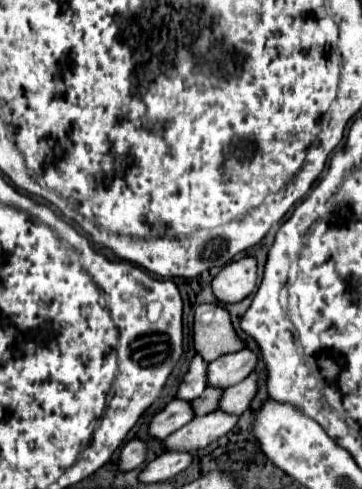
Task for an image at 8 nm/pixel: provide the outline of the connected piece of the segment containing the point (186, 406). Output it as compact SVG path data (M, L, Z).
M173 399L161 413L155 415L155 419L151 421L151 435L165 439L171 433L175 433L177 429L181 429L183 425L187 425L191 419L195 417L193 405L185 399Z

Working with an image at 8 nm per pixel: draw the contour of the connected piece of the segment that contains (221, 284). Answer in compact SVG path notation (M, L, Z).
M243 257L225 265L213 279L213 293L221 303L237 303L257 287L257 259Z

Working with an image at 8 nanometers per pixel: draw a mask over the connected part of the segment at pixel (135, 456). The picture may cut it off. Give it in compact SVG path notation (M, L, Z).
M141 439L129 441L121 451L119 469L129 471L129 469L135 469L135 467L143 465L145 459L147 459L147 453L149 453L149 445L145 441L141 441Z

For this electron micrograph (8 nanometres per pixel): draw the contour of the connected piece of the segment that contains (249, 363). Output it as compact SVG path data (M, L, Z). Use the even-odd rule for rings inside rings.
M243 349L237 353L227 353L209 363L207 383L211 387L231 387L243 381L257 365L257 353L251 349Z

